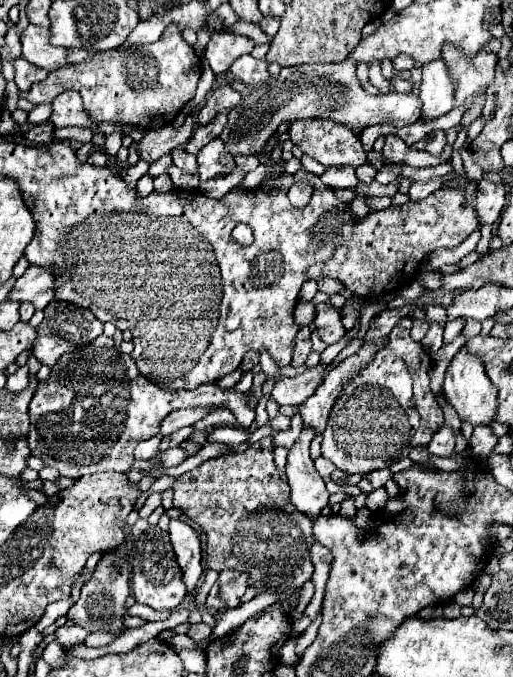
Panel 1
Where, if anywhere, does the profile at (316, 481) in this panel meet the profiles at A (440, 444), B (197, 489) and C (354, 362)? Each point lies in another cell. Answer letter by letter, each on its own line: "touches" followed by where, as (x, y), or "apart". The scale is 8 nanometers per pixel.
A: apart
B: touches (294, 505)
C: touches (311, 429)

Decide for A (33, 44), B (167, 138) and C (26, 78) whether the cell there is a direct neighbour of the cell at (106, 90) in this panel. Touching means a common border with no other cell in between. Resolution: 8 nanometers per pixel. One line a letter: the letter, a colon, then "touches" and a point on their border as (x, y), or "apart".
A: touches (58, 69)
B: touches (158, 126)
C: touches (34, 83)

